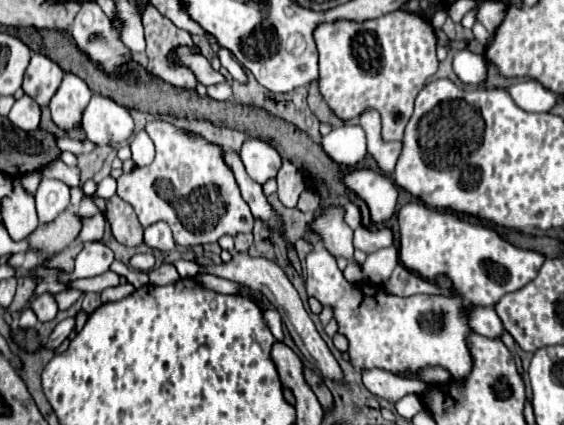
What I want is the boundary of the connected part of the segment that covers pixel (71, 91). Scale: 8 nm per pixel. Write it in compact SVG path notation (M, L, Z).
M66 73L60 89L50 101L52 121L62 131L72 131L82 127L82 109L88 105L92 97L90 87L76 75Z

